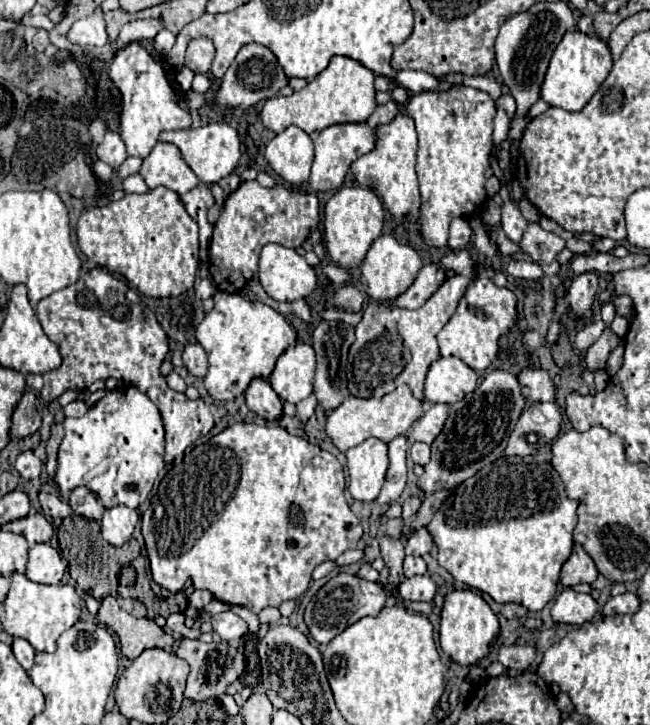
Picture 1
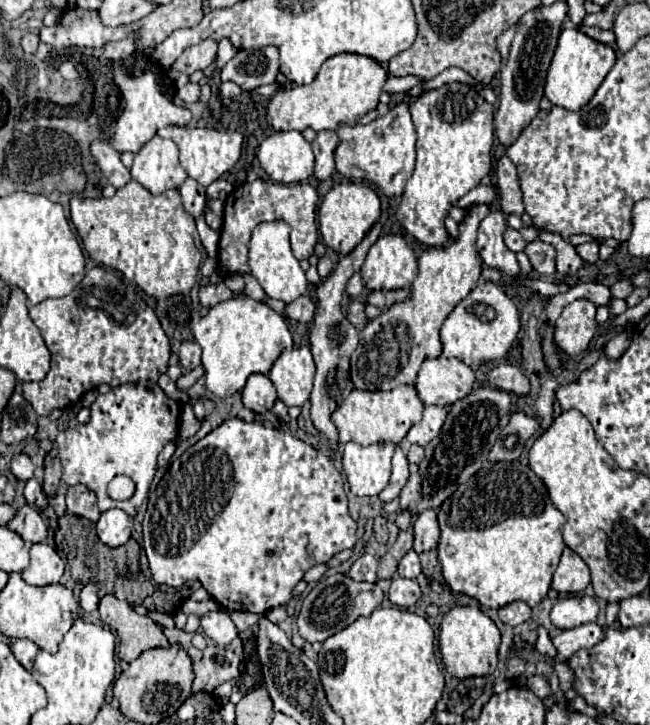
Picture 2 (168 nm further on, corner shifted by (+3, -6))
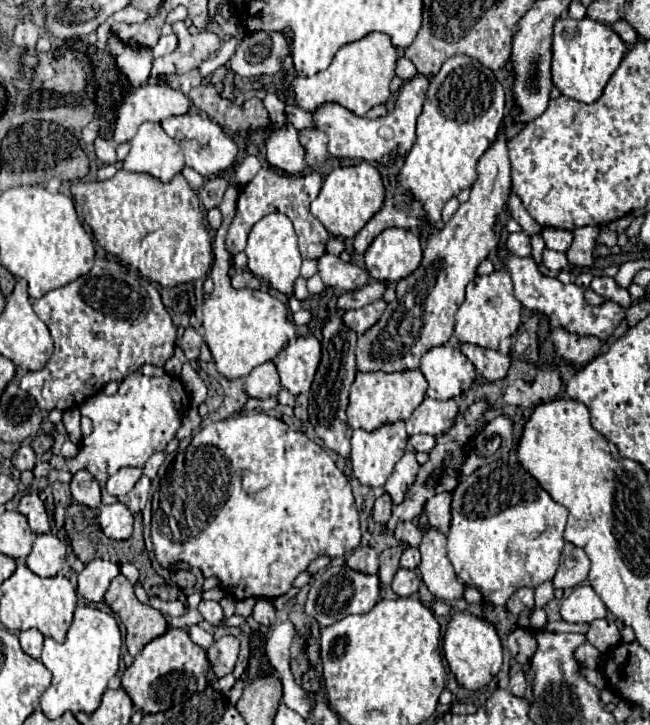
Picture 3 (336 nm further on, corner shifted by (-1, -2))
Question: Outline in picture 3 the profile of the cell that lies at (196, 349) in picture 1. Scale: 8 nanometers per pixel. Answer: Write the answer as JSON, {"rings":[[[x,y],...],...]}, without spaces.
{"rings":[[[186,328],[184,336],[180,338],[180,348],[184,350],[188,360],[198,360],[200,344],[202,344],[202,336],[194,328]]]}

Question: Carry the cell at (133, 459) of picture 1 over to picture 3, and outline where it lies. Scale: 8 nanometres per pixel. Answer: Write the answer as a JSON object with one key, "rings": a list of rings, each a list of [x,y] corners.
{"rings":[[[130,374],[118,388],[114,396],[106,396],[104,392],[94,394],[86,402],[80,404],[82,416],[88,416],[92,420],[92,434],[82,440],[82,448],[78,456],[66,460],[68,470],[74,474],[78,470],[88,470],[100,484],[102,490],[102,504],[122,502],[130,508],[130,512],[138,514],[150,492],[150,480],[148,476],[140,476],[136,486],[126,496],[110,496],[106,492],[106,480],[116,474],[124,466],[144,468],[146,460],[154,452],[162,452],[166,444],[176,436],[176,430],[180,428],[182,416],[188,412],[188,396],[182,386],[182,382],[176,376],[162,374],[162,376],[142,376],[142,374]]]}

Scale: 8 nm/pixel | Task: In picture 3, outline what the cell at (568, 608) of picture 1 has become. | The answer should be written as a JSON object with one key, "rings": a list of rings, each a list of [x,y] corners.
{"rings":[[[586,582],[576,586],[572,594],[564,598],[560,604],[560,614],[566,622],[588,622],[590,624],[598,618],[604,618],[606,612],[608,612],[606,604]]]}

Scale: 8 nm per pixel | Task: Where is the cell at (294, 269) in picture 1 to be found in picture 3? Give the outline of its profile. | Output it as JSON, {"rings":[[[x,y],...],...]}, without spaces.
{"rings":[[[272,212],[268,216],[264,216],[262,220],[258,220],[250,234],[248,234],[248,244],[246,244],[246,256],[248,256],[248,268],[250,272],[264,280],[266,284],[270,284],[272,288],[288,294],[288,306],[291,311],[297,312],[301,310],[301,302],[294,298],[294,280],[300,276],[300,264],[302,264],[302,256],[298,252],[298,244],[296,244],[296,232],[292,228],[292,222],[286,214],[280,212]]]}

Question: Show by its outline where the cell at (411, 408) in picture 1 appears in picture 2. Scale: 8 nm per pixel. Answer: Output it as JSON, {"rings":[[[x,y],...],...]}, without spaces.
{"rings":[[[398,386],[390,392],[358,392],[352,390],[350,396],[336,408],[332,414],[332,422],[338,428],[338,444],[356,442],[362,446],[376,442],[392,442],[400,444],[406,432],[422,420],[424,404],[416,394],[414,386]]]}

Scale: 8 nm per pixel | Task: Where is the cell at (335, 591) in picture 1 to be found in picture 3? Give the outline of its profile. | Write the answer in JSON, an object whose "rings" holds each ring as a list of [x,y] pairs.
{"rings":[[[328,566],[322,574],[316,576],[308,600],[306,600],[306,612],[320,624],[320,626],[332,626],[334,622],[346,618],[348,614],[366,614],[374,608],[374,604],[380,600],[380,580],[378,576],[356,572],[348,566]]]}

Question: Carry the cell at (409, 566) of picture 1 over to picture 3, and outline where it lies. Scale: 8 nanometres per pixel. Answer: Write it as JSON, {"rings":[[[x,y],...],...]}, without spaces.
{"rings":[[[406,548],[402,552],[402,558],[400,558],[400,566],[402,568],[408,568],[408,570],[416,570],[416,566],[420,564],[420,552],[416,548]]]}

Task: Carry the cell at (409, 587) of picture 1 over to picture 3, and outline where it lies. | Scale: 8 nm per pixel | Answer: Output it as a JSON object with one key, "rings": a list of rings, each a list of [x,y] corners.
{"rings":[[[400,568],[392,580],[392,590],[396,596],[412,596],[418,592],[418,586],[420,586],[420,580],[416,572],[406,568]]]}

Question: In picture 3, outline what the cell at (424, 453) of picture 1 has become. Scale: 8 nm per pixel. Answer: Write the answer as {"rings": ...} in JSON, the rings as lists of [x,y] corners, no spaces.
{"rings":[[[414,434],[410,436],[410,444],[416,452],[430,452],[436,446],[436,438],[432,434]]]}

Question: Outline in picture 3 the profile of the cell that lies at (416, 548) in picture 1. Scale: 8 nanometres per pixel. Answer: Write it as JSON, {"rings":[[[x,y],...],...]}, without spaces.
{"rings":[[[442,492],[442,494],[436,494],[432,496],[428,502],[426,502],[426,516],[428,516],[428,524],[438,528],[440,532],[448,532],[450,528],[450,500],[452,500],[452,494],[450,492]]]}

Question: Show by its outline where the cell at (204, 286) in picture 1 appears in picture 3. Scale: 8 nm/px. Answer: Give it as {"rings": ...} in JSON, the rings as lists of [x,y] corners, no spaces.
{"rings":[[[240,270],[240,272],[232,278],[232,286],[236,286],[236,288],[260,288],[262,284],[260,284],[260,280],[258,280],[252,272]]]}

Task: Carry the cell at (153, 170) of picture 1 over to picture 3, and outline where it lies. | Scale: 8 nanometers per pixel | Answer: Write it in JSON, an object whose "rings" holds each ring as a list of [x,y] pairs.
{"rings":[[[144,122],[130,140],[124,170],[146,172],[168,182],[184,168],[182,148],[162,130],[158,122]]]}

